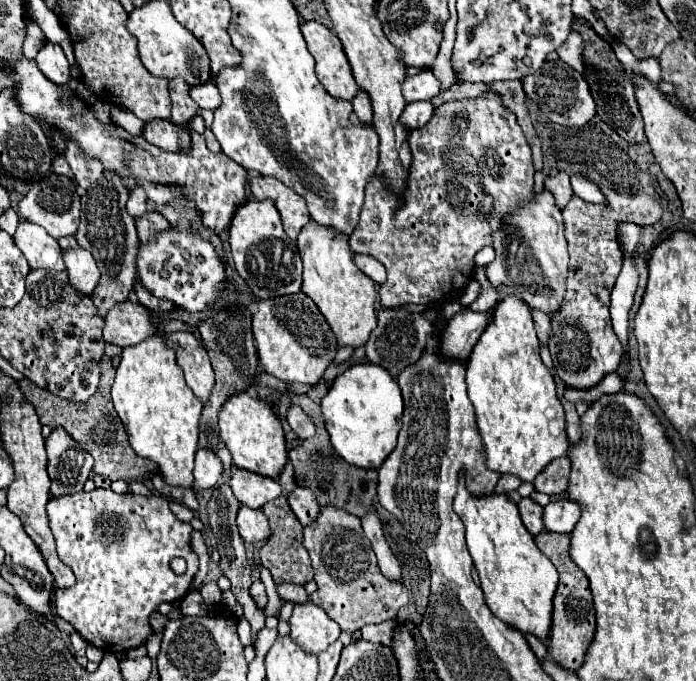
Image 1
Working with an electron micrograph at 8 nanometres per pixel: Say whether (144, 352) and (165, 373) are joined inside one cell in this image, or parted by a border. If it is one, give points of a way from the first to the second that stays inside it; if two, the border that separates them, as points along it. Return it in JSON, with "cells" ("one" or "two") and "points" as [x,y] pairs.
{"cells":"one","points":[[161,369]]}

